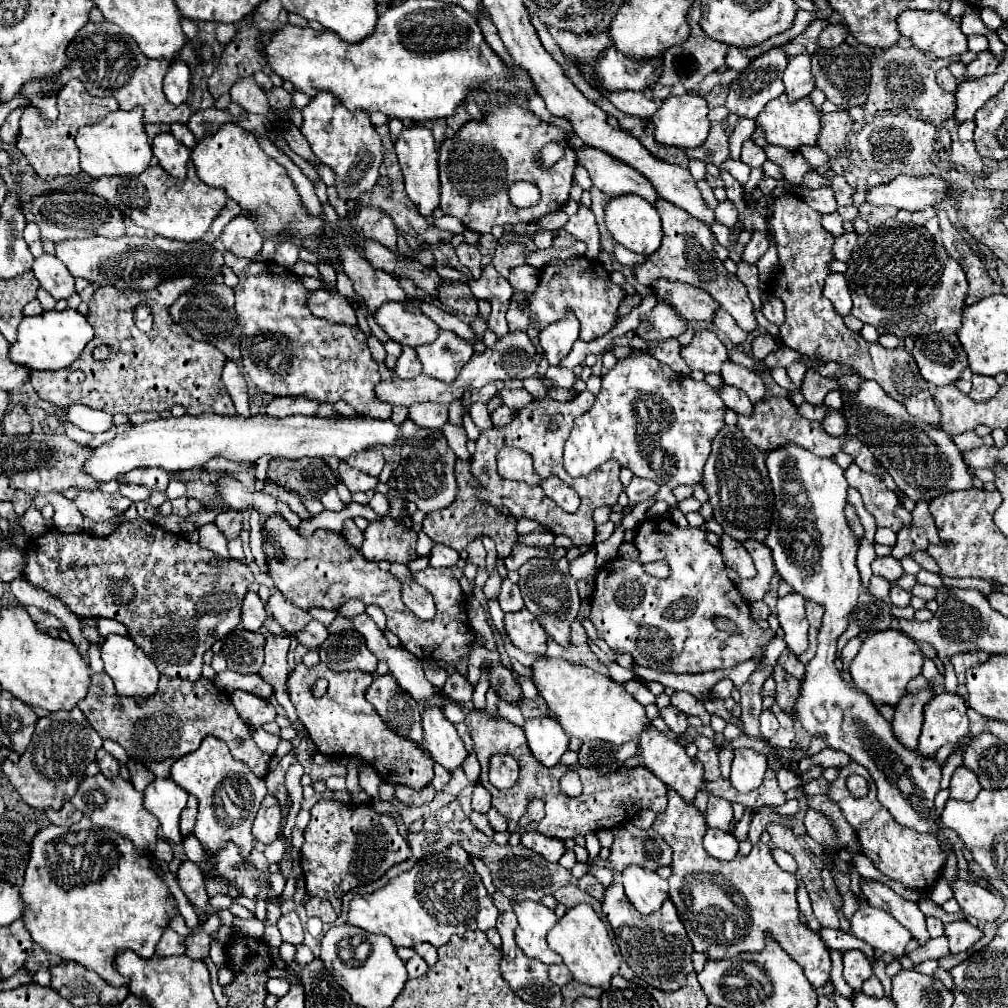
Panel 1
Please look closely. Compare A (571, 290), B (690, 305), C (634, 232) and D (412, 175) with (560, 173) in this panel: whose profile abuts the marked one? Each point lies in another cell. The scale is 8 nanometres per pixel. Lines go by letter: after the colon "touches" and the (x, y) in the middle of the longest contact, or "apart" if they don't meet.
A: apart
B: apart
C: apart
D: touches (438, 175)

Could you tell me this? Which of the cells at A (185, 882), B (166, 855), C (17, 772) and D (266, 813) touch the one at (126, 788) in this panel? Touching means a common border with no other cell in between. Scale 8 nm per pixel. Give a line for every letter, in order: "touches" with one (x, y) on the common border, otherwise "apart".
A: apart
B: touches (155, 844)
C: touches (77, 787)
D: apart

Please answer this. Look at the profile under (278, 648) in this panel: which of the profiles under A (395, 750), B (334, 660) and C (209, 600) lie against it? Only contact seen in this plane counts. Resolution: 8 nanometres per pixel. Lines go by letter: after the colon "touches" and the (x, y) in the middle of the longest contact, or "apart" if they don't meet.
A: touches (291, 700)
B: apart
C: apart

